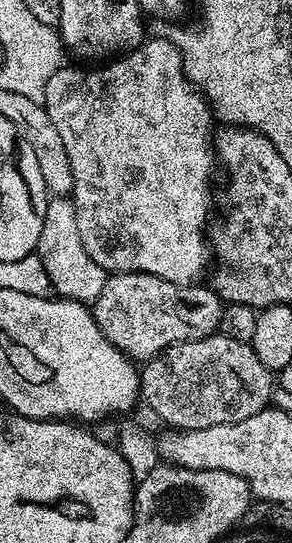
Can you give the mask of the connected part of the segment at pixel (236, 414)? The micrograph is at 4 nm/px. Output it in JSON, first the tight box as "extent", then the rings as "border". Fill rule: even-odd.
{"extent":[140,332,275,430],"border":[[[214,332],[203,340],[176,343],[149,359],[140,367],[141,393],[144,405],[161,417],[166,427],[174,430],[215,428],[215,424],[235,424],[255,416],[255,412],[266,409],[275,393],[274,375],[255,356],[252,345],[231,340],[226,334]]]}

